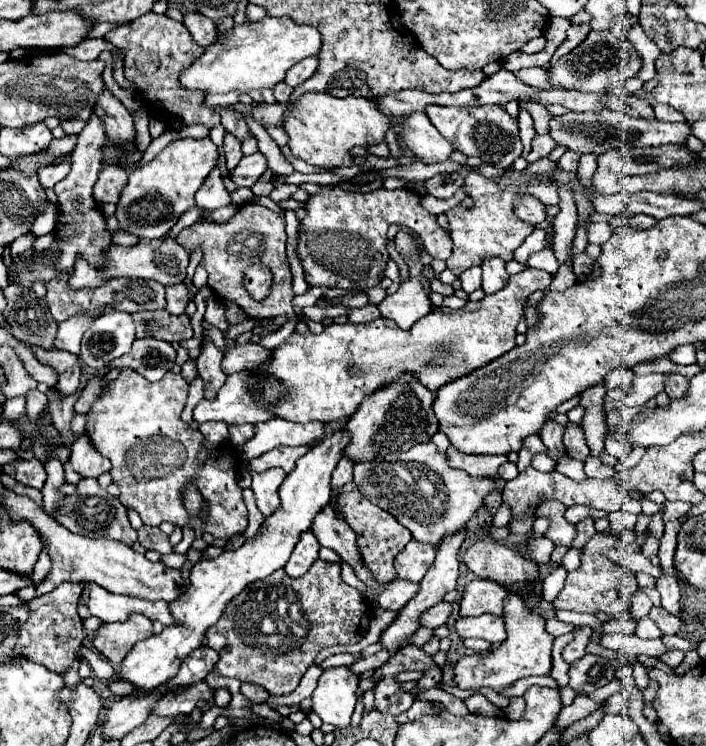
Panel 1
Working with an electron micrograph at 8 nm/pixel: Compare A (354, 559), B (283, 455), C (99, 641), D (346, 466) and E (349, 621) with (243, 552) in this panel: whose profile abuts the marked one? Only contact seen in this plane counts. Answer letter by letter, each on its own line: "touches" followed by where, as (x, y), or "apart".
A: touches (316, 515)
B: touches (298, 458)
C: touches (133, 646)
D: touches (332, 473)
E: touches (236, 596)

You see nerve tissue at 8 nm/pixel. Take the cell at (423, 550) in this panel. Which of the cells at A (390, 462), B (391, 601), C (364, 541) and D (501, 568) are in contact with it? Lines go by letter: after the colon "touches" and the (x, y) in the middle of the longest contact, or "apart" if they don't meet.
A: touches (424, 543)
B: touches (407, 580)
C: touches (396, 555)
D: apart

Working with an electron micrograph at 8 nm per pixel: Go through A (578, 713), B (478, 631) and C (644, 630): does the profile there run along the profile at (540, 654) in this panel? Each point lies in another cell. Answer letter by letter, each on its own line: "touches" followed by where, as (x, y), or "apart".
A: apart
B: touches (505, 632)
C: apart

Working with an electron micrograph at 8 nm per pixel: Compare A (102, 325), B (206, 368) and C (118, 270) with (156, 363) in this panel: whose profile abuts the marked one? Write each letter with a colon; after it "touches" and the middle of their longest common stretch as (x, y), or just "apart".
A: touches (123, 354)
B: apart
C: apart

